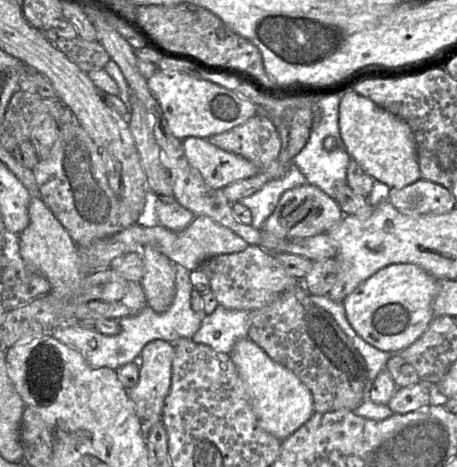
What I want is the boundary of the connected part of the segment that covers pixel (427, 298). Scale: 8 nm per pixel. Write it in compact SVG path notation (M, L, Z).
M390 264L361 283L343 301L347 319L355 332L379 350L400 353L411 346L435 318L433 300L437 295L437 282L433 276L415 264Z

